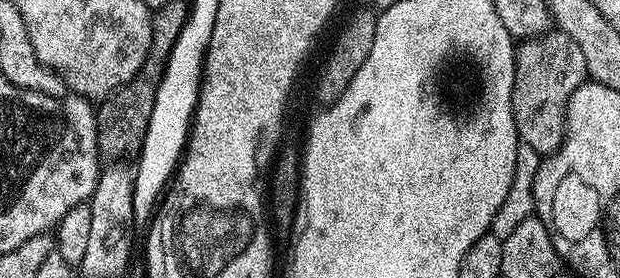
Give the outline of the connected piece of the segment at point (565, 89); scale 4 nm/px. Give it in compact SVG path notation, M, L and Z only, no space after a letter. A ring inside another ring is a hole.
M550 31L539 37L522 40L516 46L517 66L515 67L515 83L513 84L513 114L517 128L517 140L520 144L531 147L531 151L548 155L554 153L565 139L565 108L575 95L575 91L589 77L587 59L583 59L583 51L579 51L579 43L560 31Z

